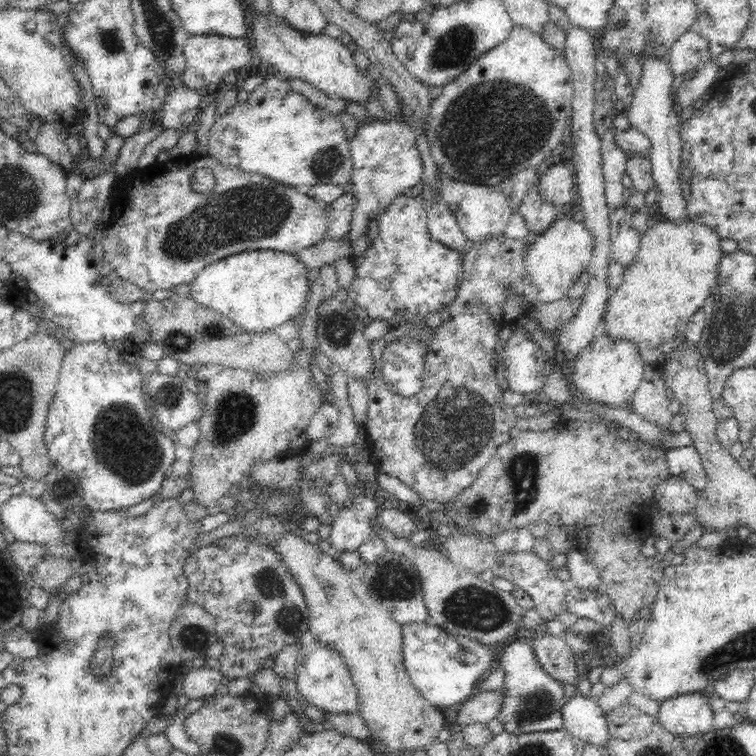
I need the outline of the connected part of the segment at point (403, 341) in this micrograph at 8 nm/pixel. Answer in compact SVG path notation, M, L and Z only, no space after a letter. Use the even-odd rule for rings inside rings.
M404 336L398 341L388 344L383 352L383 377L386 386L400 396L409 397L417 393L422 388L423 368L426 358L426 343L416 342L409 336Z

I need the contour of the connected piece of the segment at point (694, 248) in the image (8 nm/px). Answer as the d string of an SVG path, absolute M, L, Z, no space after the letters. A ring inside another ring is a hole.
M656 218L656 224L651 228L648 227L647 230L641 235L641 242L639 246L639 251L634 257L634 260L625 266L625 273L623 276L622 284L619 284L616 292L609 296L609 300L606 303L606 310L603 316L604 319L604 332L608 336L611 336L614 340L631 340L638 347L641 354L641 359L644 364L652 364L656 360L666 360L668 354L672 350L676 350L680 344L685 342L685 336L687 331L687 324L689 323L690 317L698 310L703 309L705 305L709 304L709 298L711 297L712 288L716 285L718 278L718 267L720 264L720 259L724 256L724 251L720 248L720 235L716 234L716 231L705 224L698 224L690 219L682 224L676 224L675 222L668 222L667 219Z

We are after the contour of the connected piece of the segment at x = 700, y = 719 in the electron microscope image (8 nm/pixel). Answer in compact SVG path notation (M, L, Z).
M702 692L662 700L657 717L668 732L683 738L714 729L712 707Z

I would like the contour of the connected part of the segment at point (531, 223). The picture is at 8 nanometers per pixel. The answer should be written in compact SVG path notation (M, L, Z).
M536 181L528 189L518 211L526 220L530 232L540 235L565 211L542 199L538 184L539 181Z

